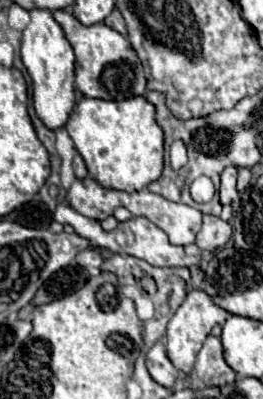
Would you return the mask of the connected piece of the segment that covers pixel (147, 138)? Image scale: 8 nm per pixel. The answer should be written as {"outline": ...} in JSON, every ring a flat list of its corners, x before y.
{"outline":[[143,95,123,101,83,97,65,123,69,137,85,159,89,175,103,187,141,191,163,171,163,131,155,121,155,107]]}

